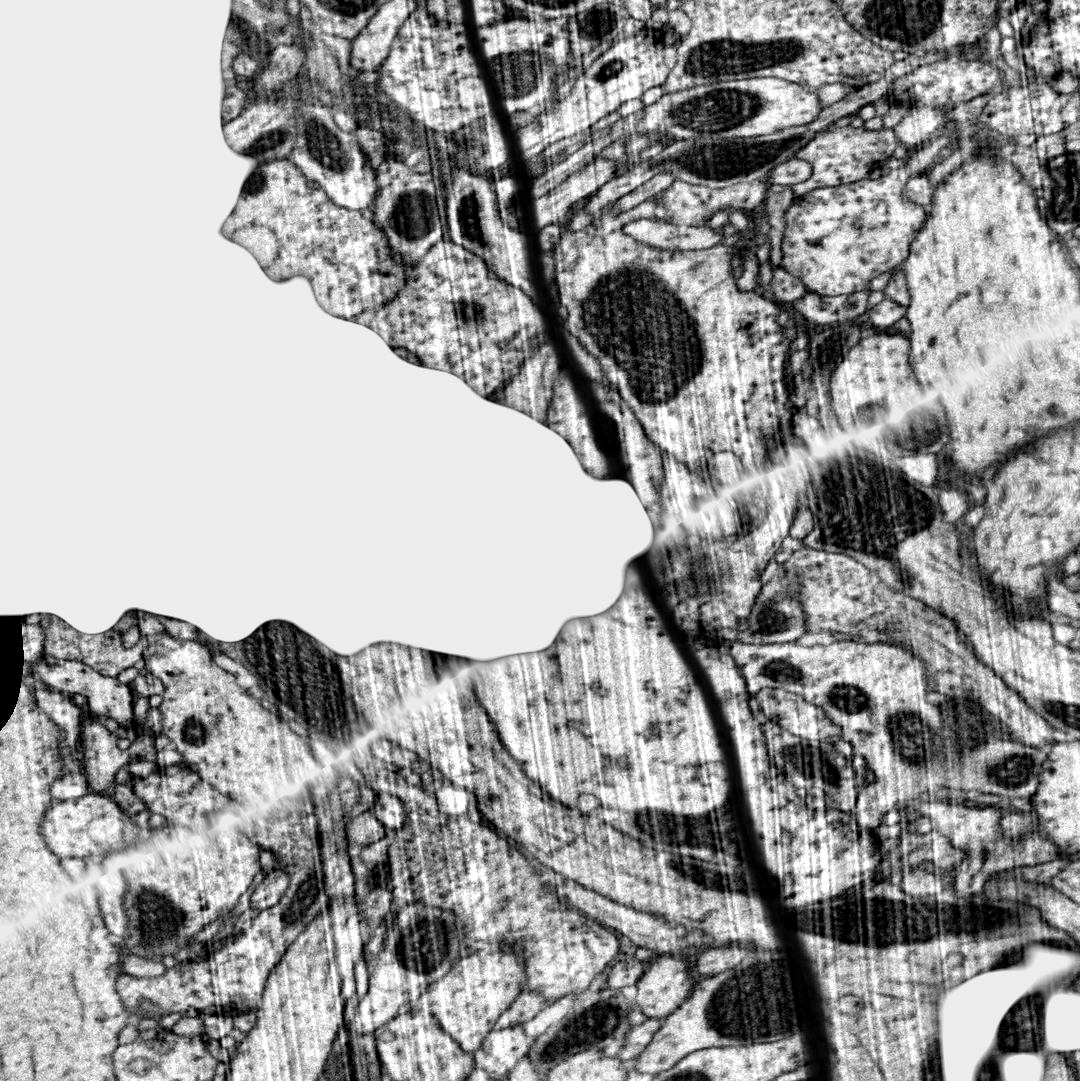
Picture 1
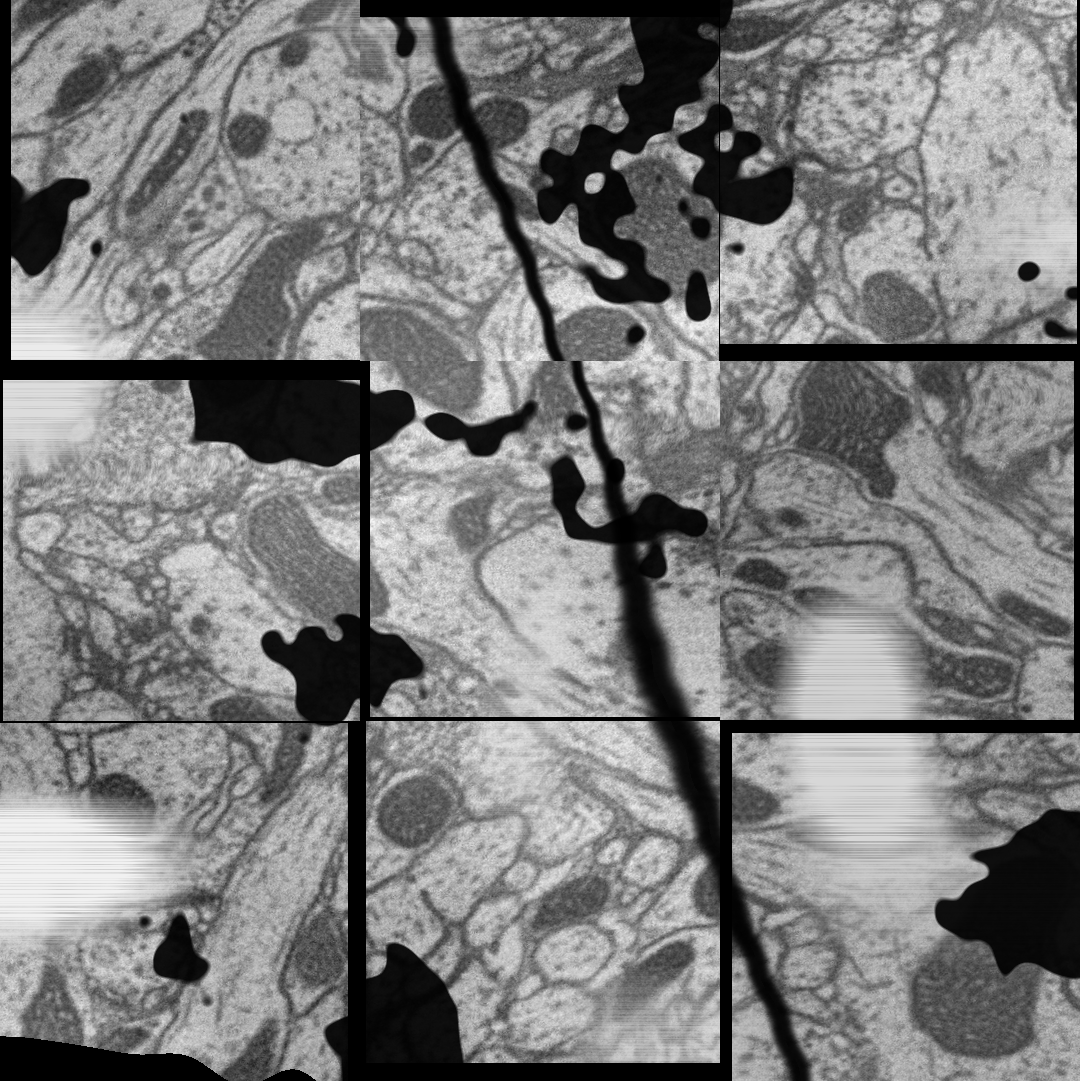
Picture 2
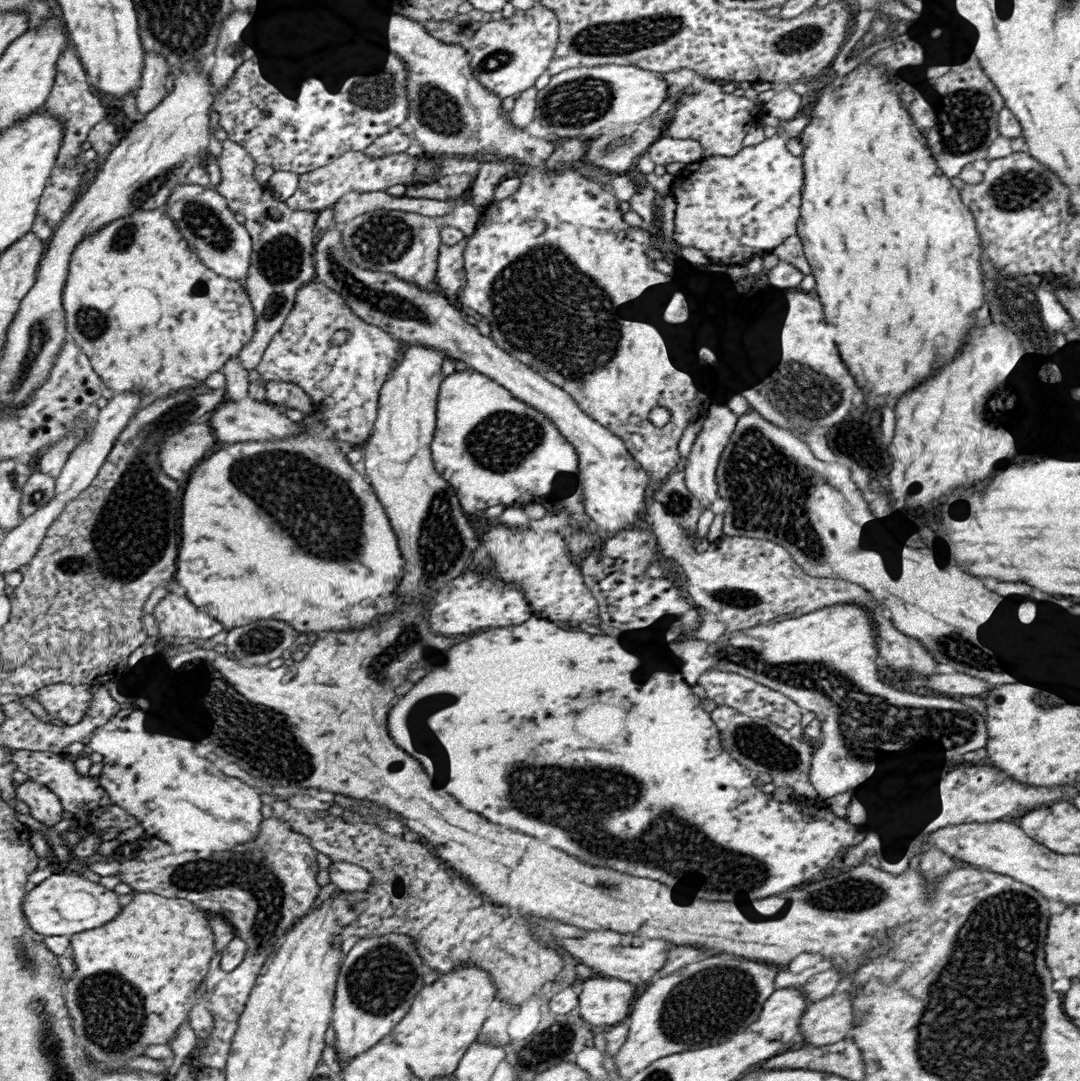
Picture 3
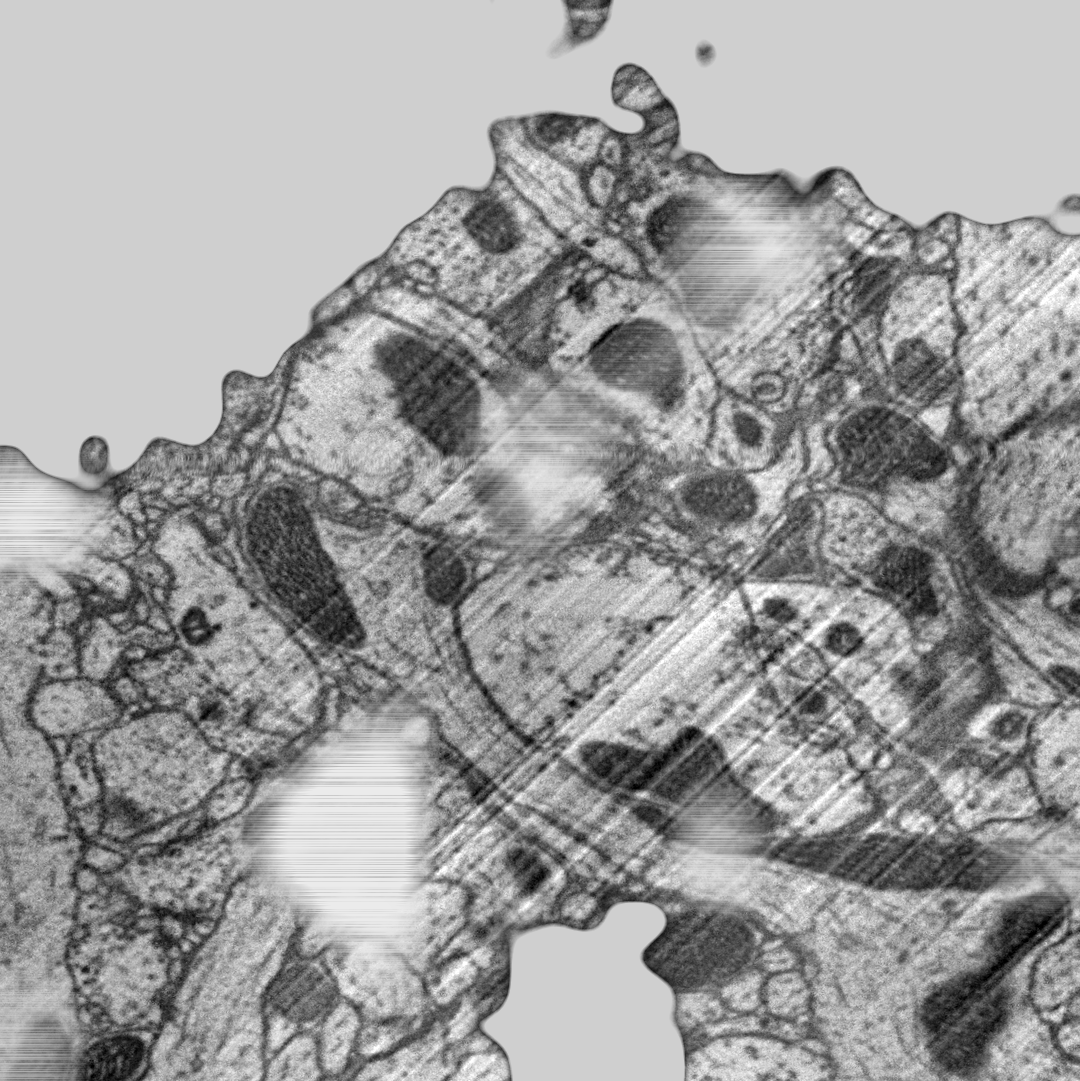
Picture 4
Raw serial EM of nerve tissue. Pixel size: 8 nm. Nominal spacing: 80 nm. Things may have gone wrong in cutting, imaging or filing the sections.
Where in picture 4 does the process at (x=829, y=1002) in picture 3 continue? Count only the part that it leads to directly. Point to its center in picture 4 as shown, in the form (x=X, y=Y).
(x=785, y=995)

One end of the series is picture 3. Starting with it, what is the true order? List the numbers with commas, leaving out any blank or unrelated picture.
3, 2, 1, 4

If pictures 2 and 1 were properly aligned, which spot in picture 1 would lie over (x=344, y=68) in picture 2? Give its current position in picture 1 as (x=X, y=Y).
(x=305, y=193)

